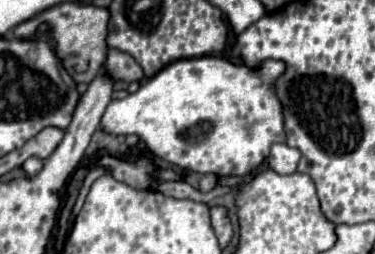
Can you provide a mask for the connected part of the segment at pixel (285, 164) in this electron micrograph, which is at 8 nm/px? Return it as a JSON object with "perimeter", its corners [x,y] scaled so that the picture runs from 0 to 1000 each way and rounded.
{"perimeter":[[[739,563],[723,579],[723,610],[717,610],[712,642],[733,681],[776,689],[792,673],[797,626],[803,626],[803,602],[792,602],[792,587],[781,587],[760,563]]]}

